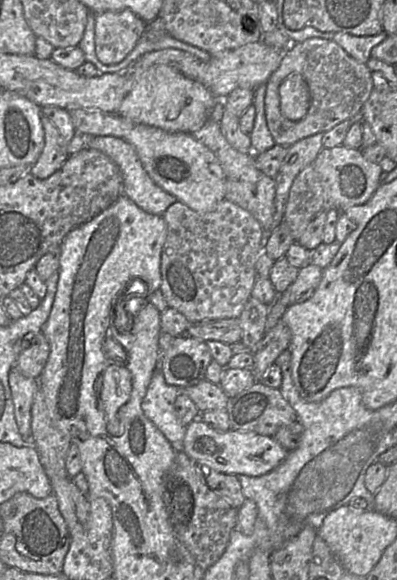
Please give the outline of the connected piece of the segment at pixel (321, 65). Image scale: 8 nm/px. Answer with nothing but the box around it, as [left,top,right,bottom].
[265,38,374,146]

